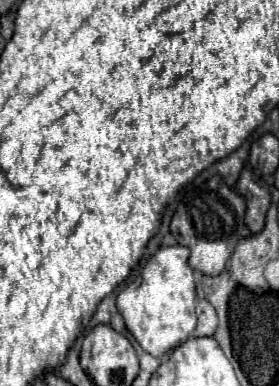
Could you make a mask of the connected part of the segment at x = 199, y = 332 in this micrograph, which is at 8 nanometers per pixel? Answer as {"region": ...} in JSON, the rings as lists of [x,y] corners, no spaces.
{"region":[[[206,299],[198,301],[196,315],[198,315],[198,327],[196,327],[194,335],[196,337],[206,337],[206,335],[210,337],[210,335],[214,335],[214,331],[218,327],[218,317],[216,317],[214,307]]]}

